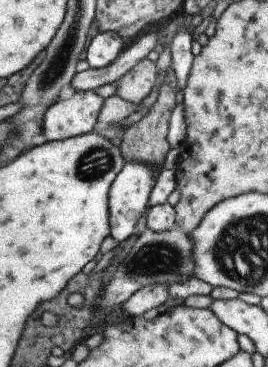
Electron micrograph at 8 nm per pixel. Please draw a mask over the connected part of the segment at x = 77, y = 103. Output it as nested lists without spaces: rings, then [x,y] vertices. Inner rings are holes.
[[[79,90],[69,99],[58,99],[42,115],[41,134],[50,142],[91,132],[103,100],[94,90]]]

